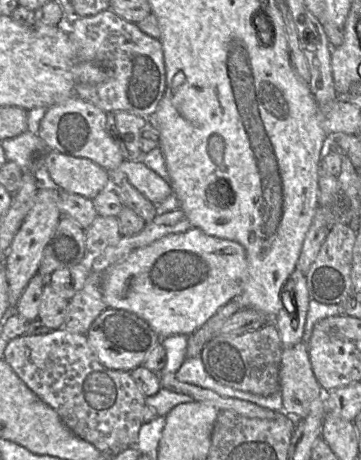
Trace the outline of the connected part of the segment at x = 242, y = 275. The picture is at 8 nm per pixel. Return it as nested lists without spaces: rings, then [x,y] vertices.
[[[191,228],[183,233],[173,233],[162,237],[153,243],[132,251],[128,256],[111,266],[103,274],[102,296],[107,308],[121,309],[132,312],[145,320],[154,332],[161,338],[183,334],[189,336],[201,327],[209,318],[217,313],[224,305],[239,296],[248,280],[248,261],[245,248],[238,242],[207,235],[198,228]]]

